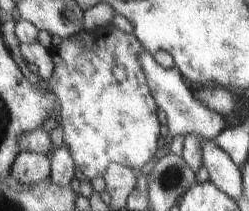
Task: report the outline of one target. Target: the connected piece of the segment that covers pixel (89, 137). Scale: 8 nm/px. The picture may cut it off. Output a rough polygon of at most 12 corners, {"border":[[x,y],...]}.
{"border":[[112,23],[51,45],[47,89],[88,180],[140,170],[161,107]]}

